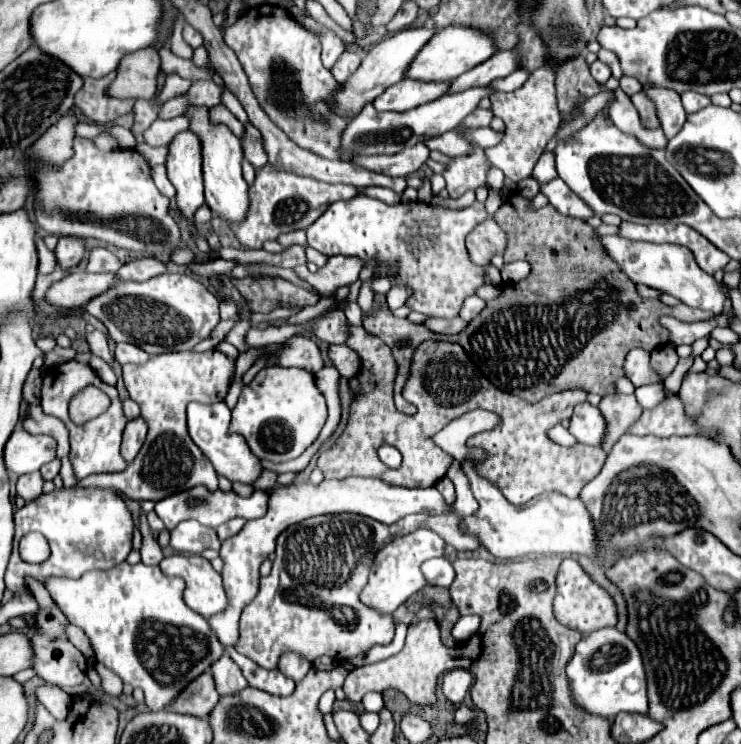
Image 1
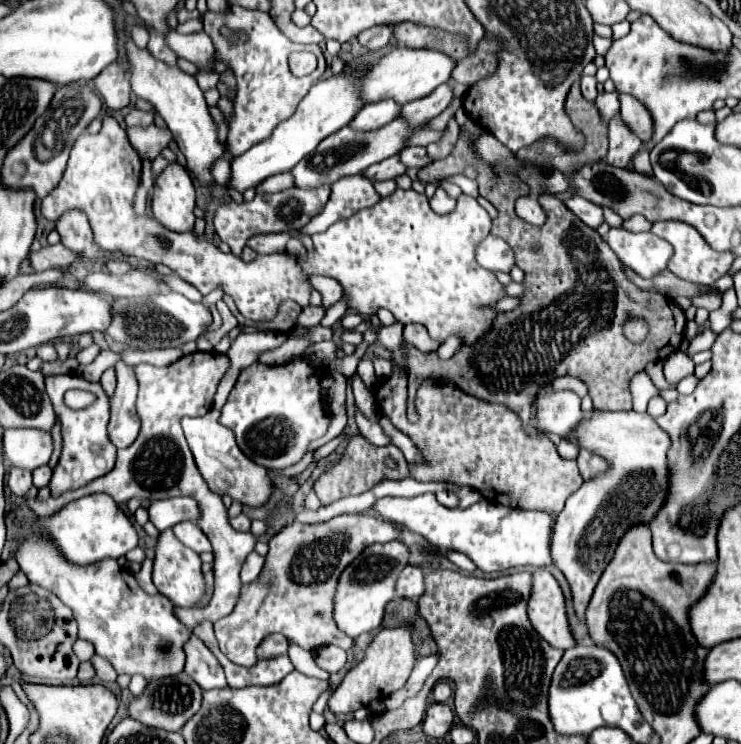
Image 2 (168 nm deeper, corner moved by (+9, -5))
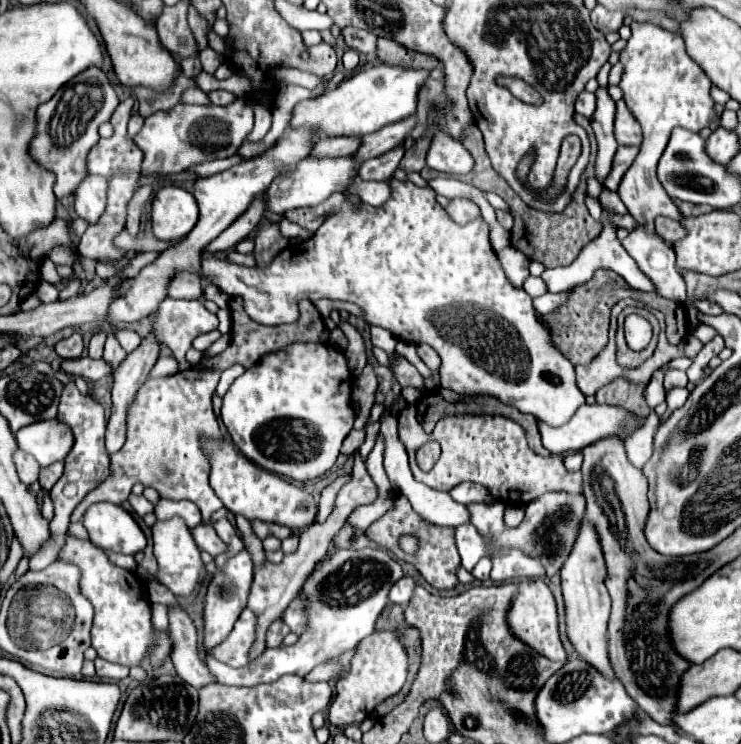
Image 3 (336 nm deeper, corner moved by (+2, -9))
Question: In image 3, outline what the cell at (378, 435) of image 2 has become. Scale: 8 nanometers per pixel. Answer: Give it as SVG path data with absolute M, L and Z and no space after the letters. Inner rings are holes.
M352 429L350 433L348 433L348 437L344 439L344 445L342 445L342 453L354 453L354 449L358 449L360 445L362 445L362 441L364 441L364 431L356 431L356 429Z

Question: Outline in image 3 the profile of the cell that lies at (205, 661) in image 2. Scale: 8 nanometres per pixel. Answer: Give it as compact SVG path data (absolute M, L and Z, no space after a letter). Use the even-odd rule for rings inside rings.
M168 607L168 619L168 633L172 637L170 657L178 675L196 689L214 683L214 677L198 653L198 635L188 613L180 607Z

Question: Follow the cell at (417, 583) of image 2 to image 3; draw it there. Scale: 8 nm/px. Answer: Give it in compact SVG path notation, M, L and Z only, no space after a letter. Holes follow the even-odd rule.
M402 577L400 581L396 581L390 589L390 601L392 603L398 603L398 605L406 605L412 597L412 591L414 591L414 581L410 577Z

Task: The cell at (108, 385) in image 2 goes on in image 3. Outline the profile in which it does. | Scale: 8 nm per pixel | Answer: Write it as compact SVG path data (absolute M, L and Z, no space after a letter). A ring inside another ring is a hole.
M108 333L106 345L104 345L104 359L110 361L110 365L116 369L116 365L120 365L120 361L124 361L124 357L126 357L126 351L120 347L116 335Z

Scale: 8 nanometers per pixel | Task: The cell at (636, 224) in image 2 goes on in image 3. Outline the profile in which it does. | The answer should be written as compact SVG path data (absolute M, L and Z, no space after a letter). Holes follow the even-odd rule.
M656 217L654 219L658 233L668 239L668 241L676 241L678 237L686 237L686 229L682 229L682 225L670 217Z

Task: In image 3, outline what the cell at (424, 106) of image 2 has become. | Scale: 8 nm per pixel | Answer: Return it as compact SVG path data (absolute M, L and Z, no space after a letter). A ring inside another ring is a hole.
M408 117L408 119L402 119L398 123L392 123L392 125L386 125L370 135L366 135L362 139L362 145L358 147L358 151L354 153L354 157L362 157L362 163L366 159L372 159L372 157L378 157L398 145L402 145L404 137L408 137L410 129L414 127L416 123L416 117Z

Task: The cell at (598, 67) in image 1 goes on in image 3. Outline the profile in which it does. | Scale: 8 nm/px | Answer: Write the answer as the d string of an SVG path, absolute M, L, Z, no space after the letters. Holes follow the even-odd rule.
M582 91L578 95L578 99L576 99L576 113L584 115L586 119L590 119L592 113L594 113L594 109L596 109L596 97L594 97L594 93Z

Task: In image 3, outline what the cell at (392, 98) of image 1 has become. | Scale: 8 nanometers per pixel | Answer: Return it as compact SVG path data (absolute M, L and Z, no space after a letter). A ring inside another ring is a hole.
M358 137L320 139L314 145L314 153L310 153L310 157L346 157L346 155L354 155L358 147L360 147Z

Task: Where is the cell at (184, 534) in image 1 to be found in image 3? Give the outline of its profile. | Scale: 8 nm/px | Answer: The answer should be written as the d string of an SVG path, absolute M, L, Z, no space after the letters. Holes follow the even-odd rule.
M196 525L192 529L194 541L202 551L208 551L212 557L218 557L226 551L226 543L216 535L212 525Z

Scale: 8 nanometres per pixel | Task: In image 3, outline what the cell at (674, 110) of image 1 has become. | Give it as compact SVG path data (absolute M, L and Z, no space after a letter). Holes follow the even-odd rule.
M620 99L616 103L616 121L614 121L614 137L618 145L636 145L638 147L642 143L642 129L634 121L636 119L628 111L624 99Z

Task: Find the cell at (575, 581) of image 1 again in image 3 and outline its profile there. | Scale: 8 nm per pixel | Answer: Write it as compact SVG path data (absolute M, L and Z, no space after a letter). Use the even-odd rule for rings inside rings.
M524 579L518 583L518 593L514 601L510 603L506 623L510 625L510 633L516 633L518 639L526 641L536 653L542 653L542 657L550 661L566 661L566 651L558 637L558 615L556 615L556 603L542 579Z

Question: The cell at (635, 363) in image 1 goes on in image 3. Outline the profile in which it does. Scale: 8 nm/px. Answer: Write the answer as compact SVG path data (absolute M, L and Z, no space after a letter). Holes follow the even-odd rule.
M668 371L666 377L664 377L664 389L670 391L674 387L686 387L688 383L688 377L684 371Z

